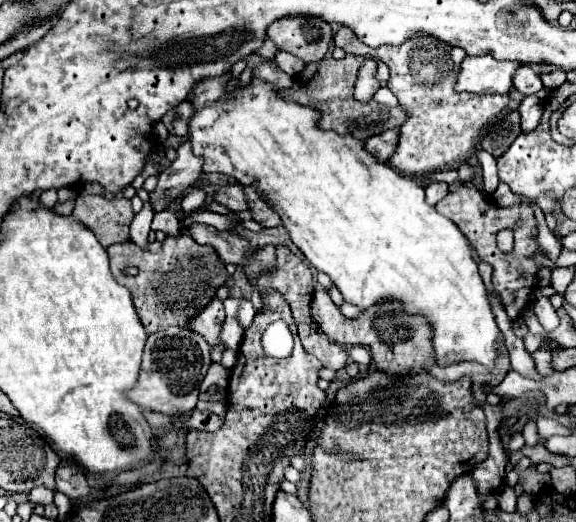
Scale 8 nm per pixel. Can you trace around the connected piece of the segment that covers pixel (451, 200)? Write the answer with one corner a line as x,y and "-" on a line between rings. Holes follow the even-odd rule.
461,186
453,192
449,192
443,200
437,202
437,212
451,218
459,230
465,234
469,244
475,248
479,258
487,264
493,266
493,290
495,294
501,296
501,302
505,306
507,316
517,320
525,306
531,302
531,292
535,290
537,284
537,272
541,266
535,262
535,254
545,254
545,250
537,242
537,220
533,214
531,206
511,206
511,208
501,208
495,202
491,202
485,194
481,194
477,188
-
499,230
515,230
515,248
511,252
501,252
497,248
497,232

